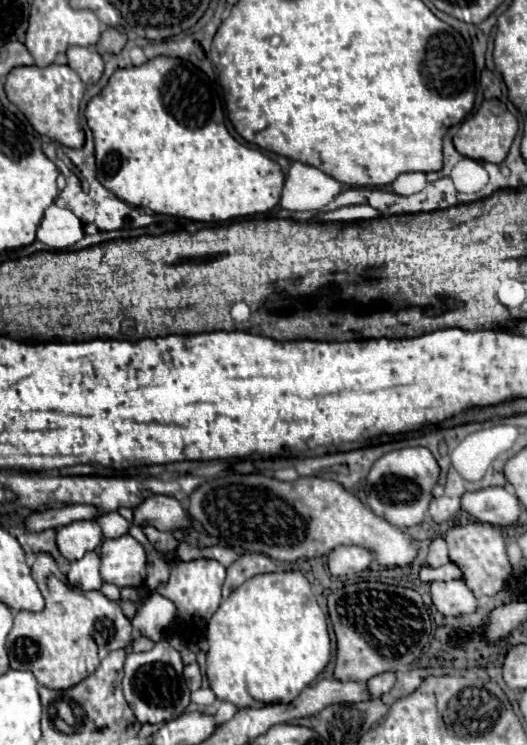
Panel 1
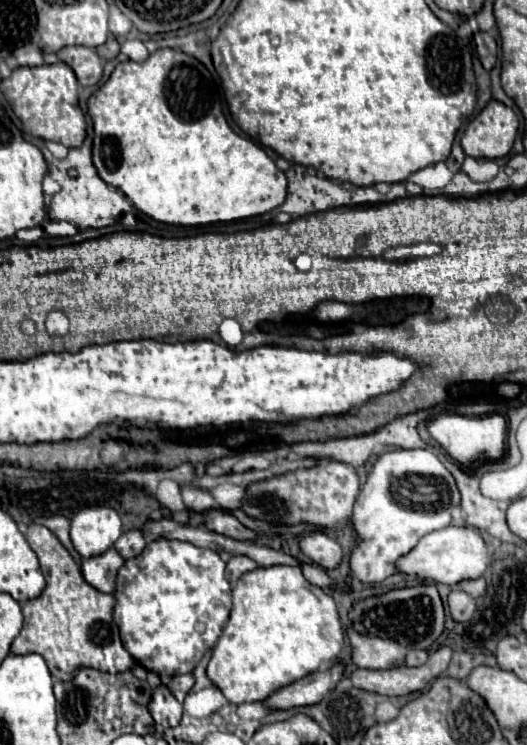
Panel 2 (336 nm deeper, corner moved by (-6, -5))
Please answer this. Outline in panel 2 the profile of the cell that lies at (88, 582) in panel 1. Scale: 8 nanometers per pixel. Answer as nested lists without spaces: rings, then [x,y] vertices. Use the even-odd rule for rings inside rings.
[[[110,548],[104,556],[94,556],[82,562],[82,576],[84,580],[100,592],[114,592],[116,574],[124,566],[124,558]]]

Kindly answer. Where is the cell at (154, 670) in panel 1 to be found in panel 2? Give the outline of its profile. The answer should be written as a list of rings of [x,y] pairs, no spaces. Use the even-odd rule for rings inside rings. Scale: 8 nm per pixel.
[[[160,684],[154,688],[152,700],[150,700],[150,714],[156,724],[174,728],[174,726],[178,726],[182,712],[184,712],[182,704],[174,698],[174,694],[170,692],[170,688],[166,684]]]

